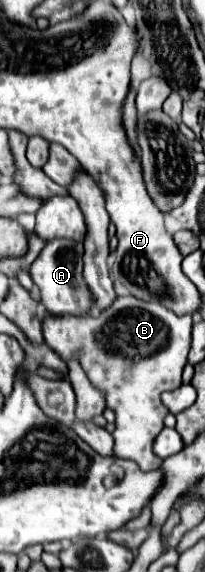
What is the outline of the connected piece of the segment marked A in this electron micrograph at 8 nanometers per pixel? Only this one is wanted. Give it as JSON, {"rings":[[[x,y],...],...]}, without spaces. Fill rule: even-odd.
{"rings":[[[52,239],[30,267],[30,277],[40,289],[40,303],[50,315],[86,315],[94,307],[94,297],[82,277],[84,245],[70,239]]]}

